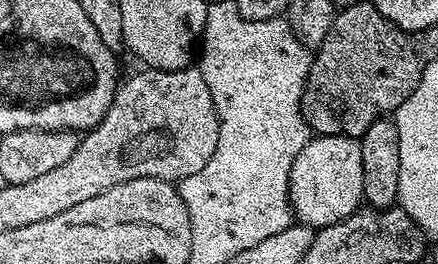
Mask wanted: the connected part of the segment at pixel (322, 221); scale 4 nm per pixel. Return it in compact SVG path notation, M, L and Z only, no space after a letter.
M314 136L295 155L289 176L289 207L302 225L314 230L347 219L363 201L363 159L356 137Z

